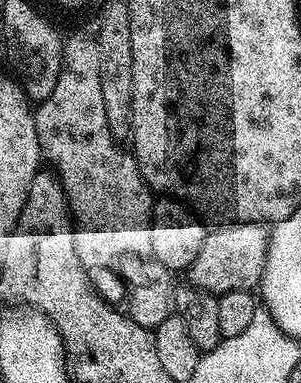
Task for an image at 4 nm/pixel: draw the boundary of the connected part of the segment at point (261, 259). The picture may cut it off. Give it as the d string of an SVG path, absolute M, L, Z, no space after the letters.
M222 222L211 227L204 238L204 246L200 246L200 254L196 254L196 258L188 265L189 283L205 289L206 292L215 294L249 292L257 289L261 285L266 259L270 250L270 231L271 229L267 225L253 224L252 222L244 222L243 224Z

